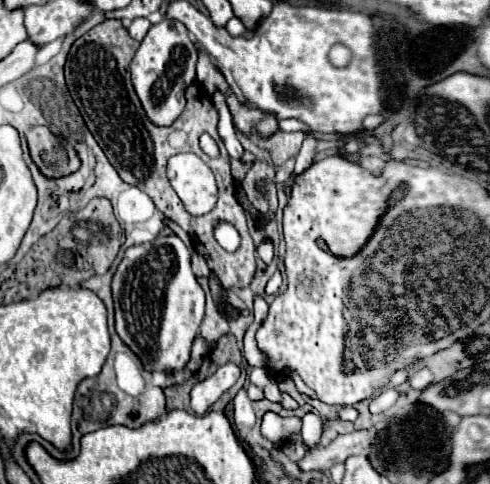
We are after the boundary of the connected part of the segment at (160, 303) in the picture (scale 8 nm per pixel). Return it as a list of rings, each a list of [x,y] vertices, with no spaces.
[[[175,234],[127,248],[113,276],[115,328],[147,372],[177,372],[191,358],[191,346],[205,312],[205,292],[191,272],[191,248]]]

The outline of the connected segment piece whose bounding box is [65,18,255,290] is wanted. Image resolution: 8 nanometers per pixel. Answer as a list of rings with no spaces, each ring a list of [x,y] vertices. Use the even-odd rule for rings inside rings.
[[[117,18],[103,20],[101,24],[93,26],[89,32],[77,38],[69,50],[69,56],[65,62],[65,78],[67,78],[69,94],[75,106],[79,108],[87,128],[91,130],[97,144],[103,148],[105,156],[115,166],[119,176],[127,184],[133,184],[141,188],[145,194],[149,194],[149,198],[167,218],[171,218],[185,232],[189,232],[191,240],[195,242],[193,246],[197,254],[201,254],[207,260],[207,266],[211,268],[211,272],[215,272],[223,290],[245,288],[251,282],[251,276],[255,272],[255,244],[247,228],[247,214],[235,196],[235,180],[231,176],[231,156],[227,156],[227,150],[217,132],[219,114],[215,112],[215,106],[211,104],[209,94],[201,86],[191,84],[185,90],[187,104],[179,120],[175,120],[175,124],[167,128],[159,128],[157,124],[151,124],[151,120],[147,120],[147,114],[143,112],[143,106],[139,104],[139,98],[131,84],[131,74],[129,74],[129,64],[135,56],[137,46],[139,42],[129,36],[127,28]],[[203,132],[209,132],[217,140],[221,158],[209,158],[199,148],[199,136]],[[189,150],[201,156],[213,168],[217,188],[219,188],[219,200],[215,208],[203,216],[191,216],[183,208],[183,202],[179,200],[179,196],[175,196],[175,190],[171,188],[165,174],[167,160],[173,154],[189,152]],[[215,220],[227,220],[239,228],[243,242],[235,252],[227,252],[215,242],[213,238]]]

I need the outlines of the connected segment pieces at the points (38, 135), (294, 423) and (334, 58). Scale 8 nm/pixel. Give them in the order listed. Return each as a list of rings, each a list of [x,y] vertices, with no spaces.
[[[33,126],[25,138],[33,162],[47,178],[63,178],[81,168],[77,152],[65,138],[55,136],[47,126]]]
[[[267,412],[263,416],[263,424],[261,424],[261,434],[267,438],[267,440],[273,440],[273,442],[283,442],[287,440],[291,434],[299,432],[301,430],[301,420],[297,416],[291,416],[291,418],[281,418],[273,412]]]
[[[335,44],[335,46],[331,48],[331,52],[329,52],[329,60],[331,60],[333,66],[345,68],[345,66],[351,62],[351,52],[349,52],[349,48],[343,46],[343,44]]]

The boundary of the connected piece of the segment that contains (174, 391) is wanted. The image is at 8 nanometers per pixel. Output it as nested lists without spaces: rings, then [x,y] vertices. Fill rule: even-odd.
[[[189,380],[185,386],[175,386],[175,388],[167,388],[165,390],[165,398],[167,398],[167,412],[173,412],[173,410],[187,410],[187,412],[193,412],[191,406],[189,406],[189,390],[193,384],[197,384],[199,380]]]

